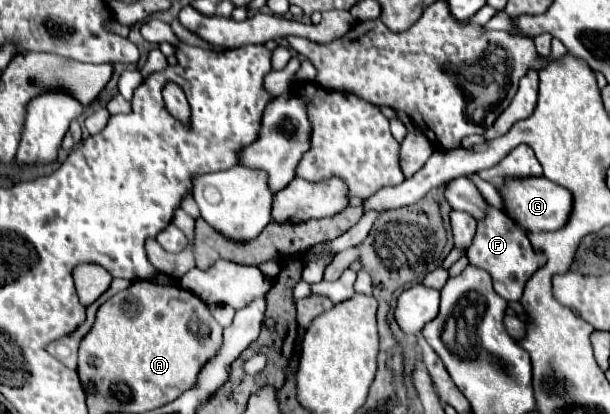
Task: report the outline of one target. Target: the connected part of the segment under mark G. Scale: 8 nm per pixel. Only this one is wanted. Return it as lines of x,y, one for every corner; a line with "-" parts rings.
531,177
531,179
505,179
505,183
499,187
499,195
503,197
505,215
519,225
519,229
533,233
533,231
555,231
561,229
571,213
571,195
551,183
545,177

